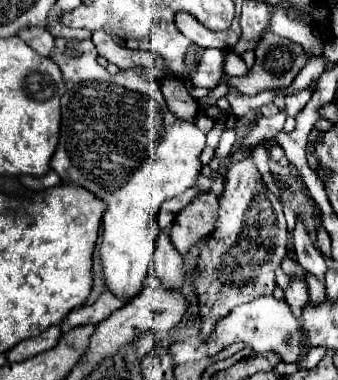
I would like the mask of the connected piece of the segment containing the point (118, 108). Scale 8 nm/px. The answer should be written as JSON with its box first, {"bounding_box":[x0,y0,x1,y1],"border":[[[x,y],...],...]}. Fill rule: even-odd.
{"bounding_box":[49,38,205,298],"border":[[[55,38],[55,48],[53,48],[53,56],[49,56],[61,70],[63,74],[63,80],[67,84],[67,92],[63,94],[61,98],[61,134],[59,134],[59,146],[57,146],[57,152],[51,160],[51,168],[61,176],[61,180],[65,182],[75,182],[87,190],[91,190],[97,198],[101,198],[105,204],[107,204],[107,212],[103,214],[105,216],[105,232],[103,232],[103,244],[101,244],[101,264],[103,264],[103,272],[105,272],[105,282],[107,282],[107,288],[111,292],[115,292],[117,296],[127,296],[127,298],[133,298],[137,296],[141,290],[143,290],[143,280],[147,276],[147,270],[149,270],[149,264],[151,264],[151,258],[153,258],[153,250],[155,250],[155,242],[157,242],[157,234],[159,234],[159,224],[157,224],[157,214],[159,214],[159,208],[165,200],[171,200],[175,196],[179,196],[181,192],[185,192],[187,188],[191,188],[199,174],[201,174],[201,152],[205,150],[205,132],[201,132],[193,122],[185,122],[185,120],[179,120],[177,116],[173,116],[165,104],[165,98],[163,98],[163,92],[161,92],[161,84],[151,78],[147,72],[139,72],[139,70],[145,70],[145,68],[129,68],[129,70],[121,70],[119,74],[111,76],[103,66],[97,64],[97,50],[93,46],[91,40],[61,40],[61,38]],[[67,48],[77,48],[81,52],[79,58],[69,58],[65,56],[65,50]]]}

